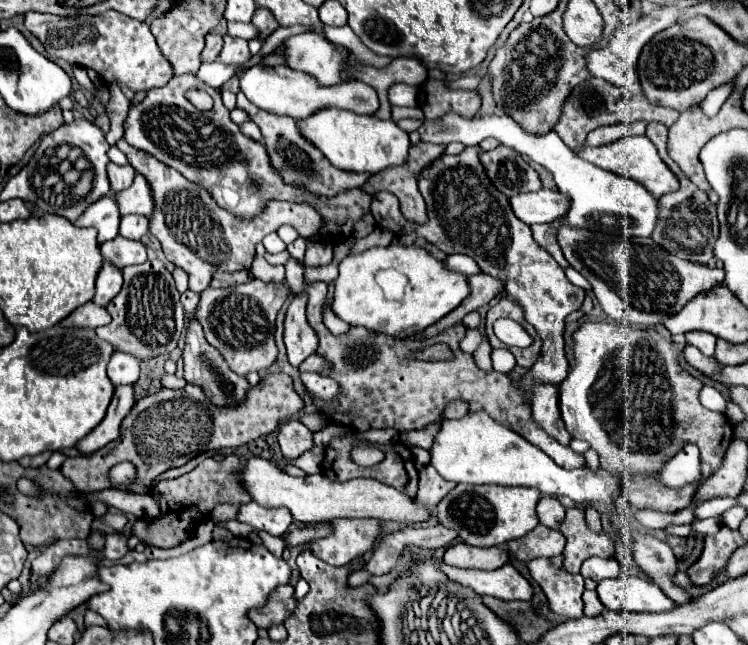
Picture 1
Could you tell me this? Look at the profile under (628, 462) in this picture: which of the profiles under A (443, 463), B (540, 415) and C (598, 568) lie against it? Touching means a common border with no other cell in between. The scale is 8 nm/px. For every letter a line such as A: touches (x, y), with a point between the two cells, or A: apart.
A: touches (613, 471)
B: touches (560, 414)
C: apart

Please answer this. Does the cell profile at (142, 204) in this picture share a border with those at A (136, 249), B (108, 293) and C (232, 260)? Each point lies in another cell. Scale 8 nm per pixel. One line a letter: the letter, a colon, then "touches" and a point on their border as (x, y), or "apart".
A: apart
B: apart
C: touches (151, 191)

